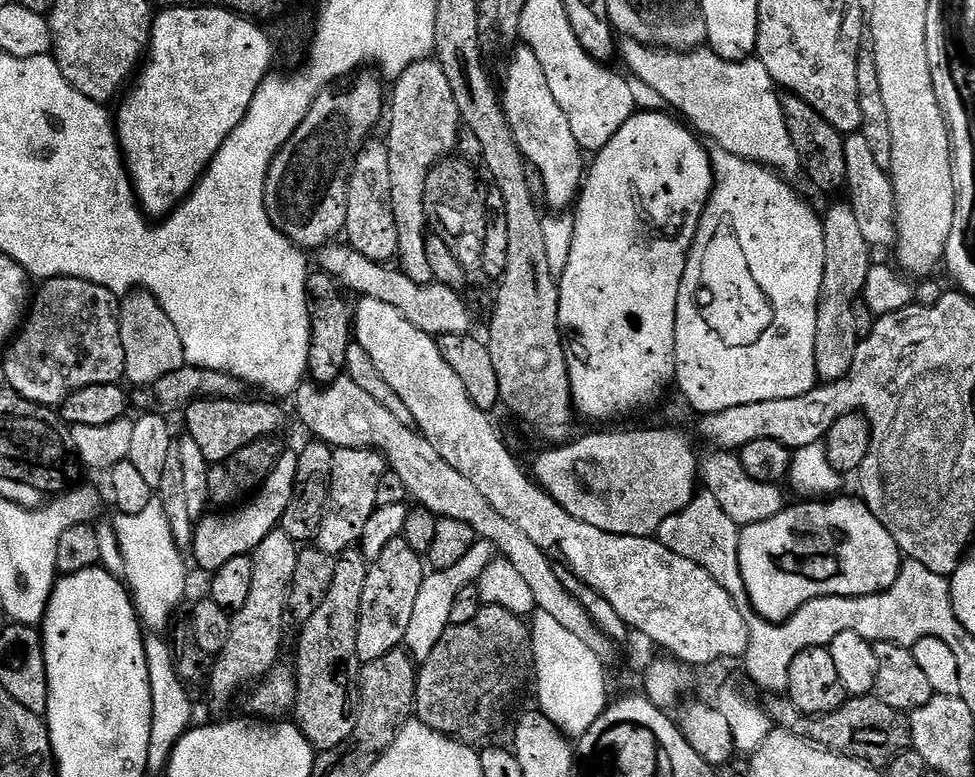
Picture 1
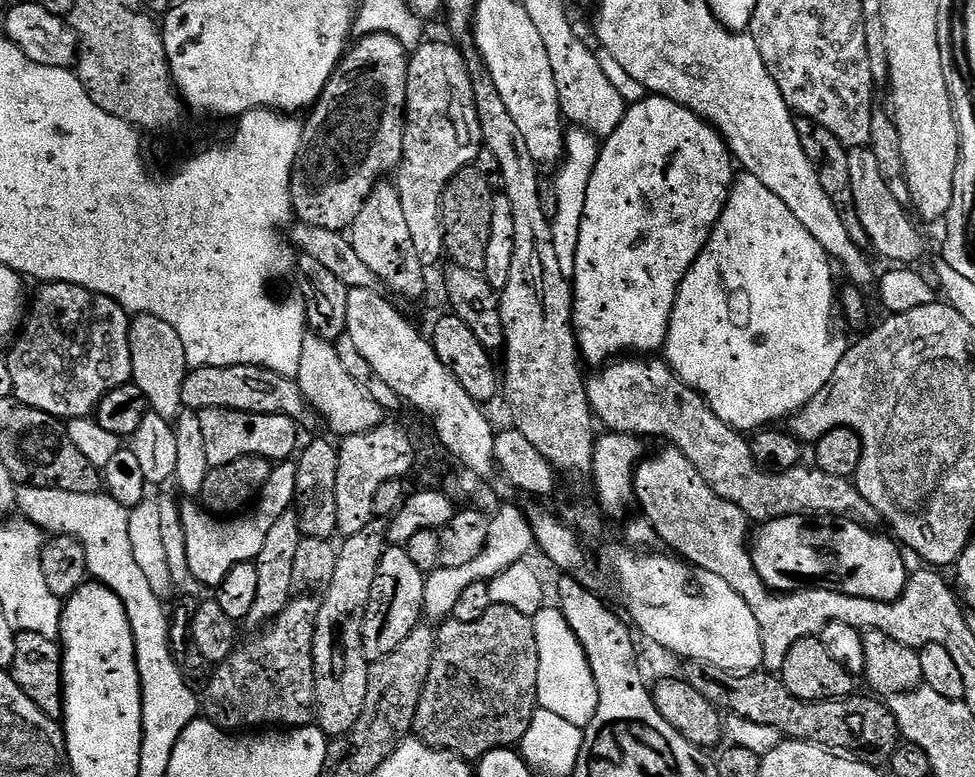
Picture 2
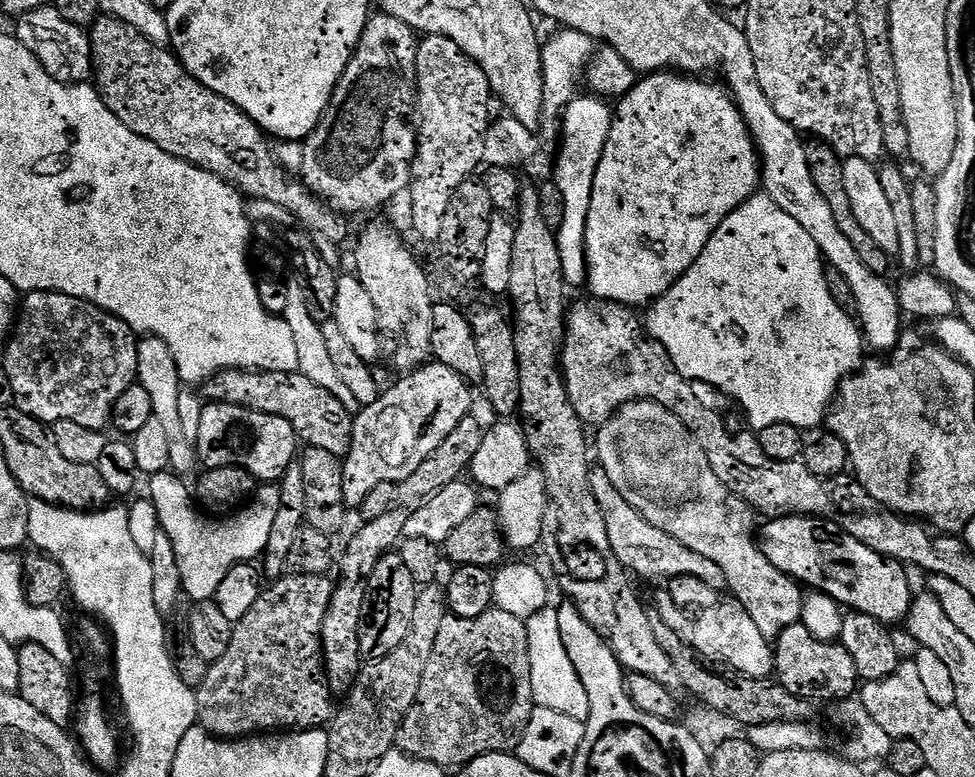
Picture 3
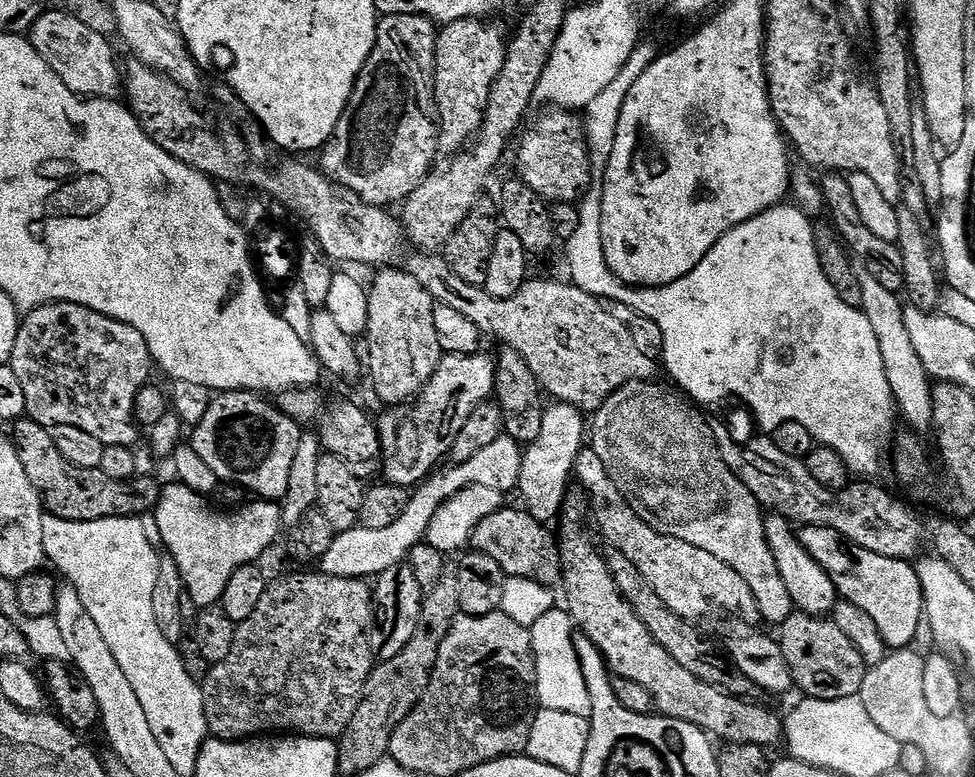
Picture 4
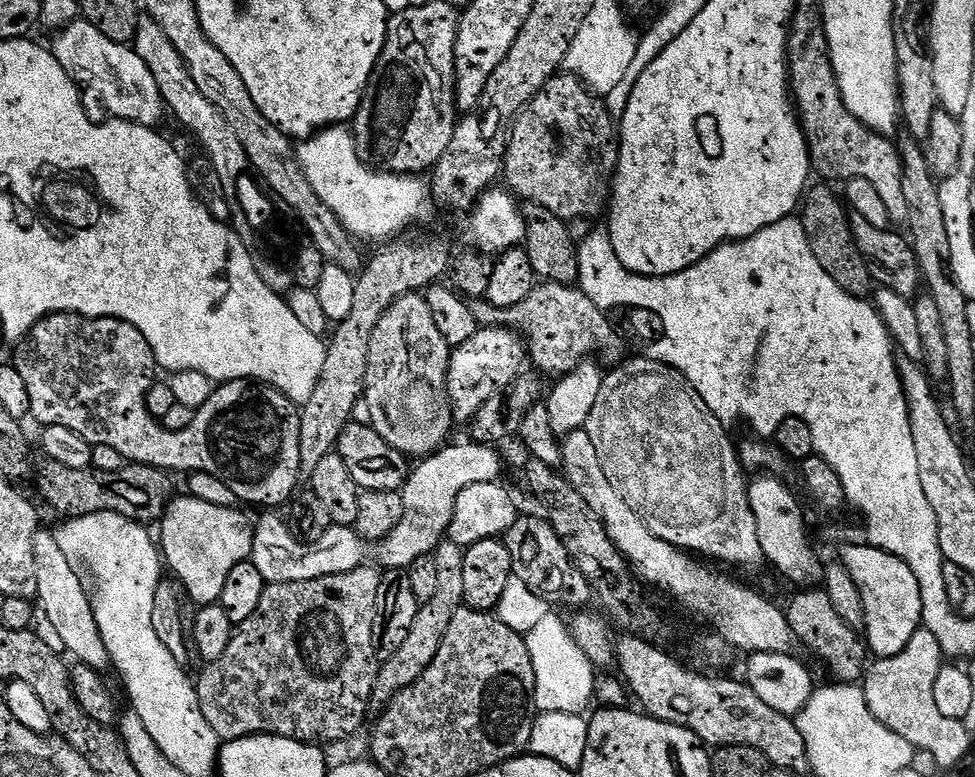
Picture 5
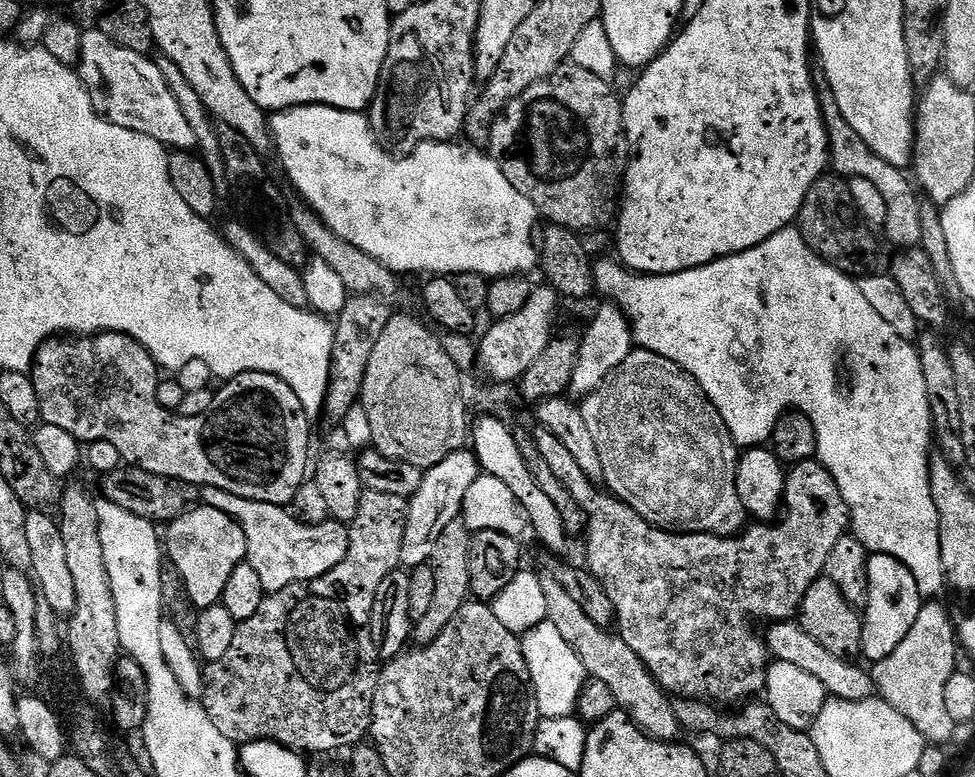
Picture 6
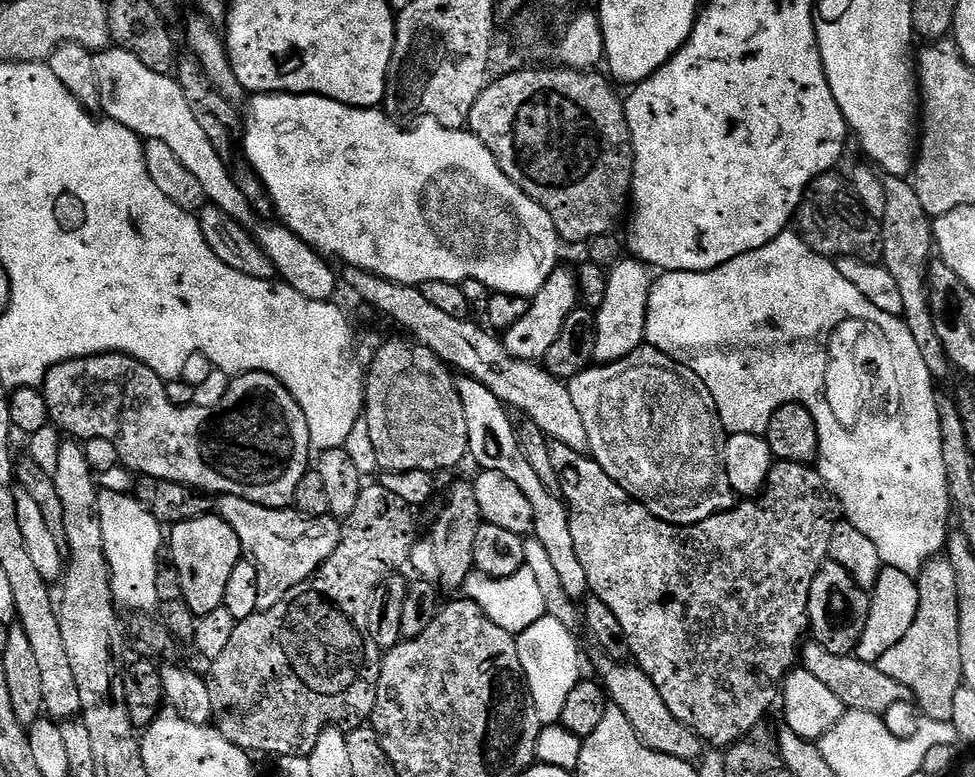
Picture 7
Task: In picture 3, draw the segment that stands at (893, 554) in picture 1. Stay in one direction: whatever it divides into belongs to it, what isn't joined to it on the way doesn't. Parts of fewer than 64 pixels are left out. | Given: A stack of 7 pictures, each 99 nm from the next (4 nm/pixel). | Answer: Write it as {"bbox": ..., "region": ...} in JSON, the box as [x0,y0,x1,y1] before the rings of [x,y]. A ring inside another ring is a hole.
{"bbox":[762,516,914,626],"region":[[[777,516],[769,519],[762,528],[762,547],[769,562],[792,577],[801,585],[809,584],[812,590],[819,590],[832,596],[845,609],[861,616],[872,616],[883,624],[896,626],[896,623],[907,621],[908,612],[912,609],[914,591],[908,585],[905,565],[899,560],[878,554],[858,538],[854,538],[840,527],[839,523],[829,522],[818,516]]]}

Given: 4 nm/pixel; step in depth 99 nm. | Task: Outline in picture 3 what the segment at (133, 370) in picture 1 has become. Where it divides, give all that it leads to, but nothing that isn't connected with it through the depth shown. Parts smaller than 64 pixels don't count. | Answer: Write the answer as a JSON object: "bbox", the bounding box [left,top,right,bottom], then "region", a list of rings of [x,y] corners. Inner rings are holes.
{"bbox":[134,336,198,478],"region":[[[144,336],[136,346],[134,372],[139,384],[150,393],[150,398],[154,402],[154,416],[160,419],[162,426],[166,426],[166,434],[170,434],[171,471],[185,478],[191,477],[190,474],[195,470],[196,464],[198,468],[198,453],[195,443],[185,437],[181,415],[178,414],[182,381],[176,356],[170,350],[170,346],[166,346],[166,342],[162,342],[156,336]]]}

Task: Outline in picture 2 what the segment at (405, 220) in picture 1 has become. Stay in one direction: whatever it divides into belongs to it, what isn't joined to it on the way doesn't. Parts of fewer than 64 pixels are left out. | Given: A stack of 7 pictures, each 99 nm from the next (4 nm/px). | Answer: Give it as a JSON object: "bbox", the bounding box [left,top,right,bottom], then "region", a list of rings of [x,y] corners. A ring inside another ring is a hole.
{"bbox":[394,40,484,266],"region":[[[430,40],[421,43],[411,53],[408,62],[404,149],[400,167],[394,173],[394,183],[402,198],[402,211],[406,217],[406,226],[410,230],[410,239],[414,242],[414,251],[426,266],[438,263],[440,256],[445,255],[441,224],[441,200],[444,190],[462,169],[475,165],[484,142],[478,122],[478,110],[474,106],[474,86],[461,49],[456,49],[452,44],[443,44],[440,40]]]}

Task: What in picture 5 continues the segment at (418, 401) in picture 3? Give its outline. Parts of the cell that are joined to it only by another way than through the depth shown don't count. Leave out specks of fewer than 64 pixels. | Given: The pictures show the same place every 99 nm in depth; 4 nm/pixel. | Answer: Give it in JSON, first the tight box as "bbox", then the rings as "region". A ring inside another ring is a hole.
{"bbox":[448,326,526,422],"region":[[[503,326],[481,327],[480,331],[474,334],[474,338],[469,338],[467,342],[462,342],[460,348],[451,349],[448,358],[448,399],[454,405],[455,415],[459,419],[461,416],[464,422],[471,421],[476,411],[486,402],[486,398],[491,398],[492,395],[498,394],[498,390],[510,386],[510,382],[520,375],[525,364],[526,345],[520,333]]]}

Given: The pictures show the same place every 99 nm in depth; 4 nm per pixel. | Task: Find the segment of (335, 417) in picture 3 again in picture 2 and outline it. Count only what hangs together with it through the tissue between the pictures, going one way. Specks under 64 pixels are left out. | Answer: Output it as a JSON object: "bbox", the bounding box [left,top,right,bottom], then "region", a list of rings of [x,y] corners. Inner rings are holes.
{"bbox":[182,364,310,422],"region":[[[253,364],[192,368],[182,386],[182,405],[197,414],[206,410],[238,410],[250,414],[282,414],[297,422],[310,412],[308,400],[293,377]]]}

